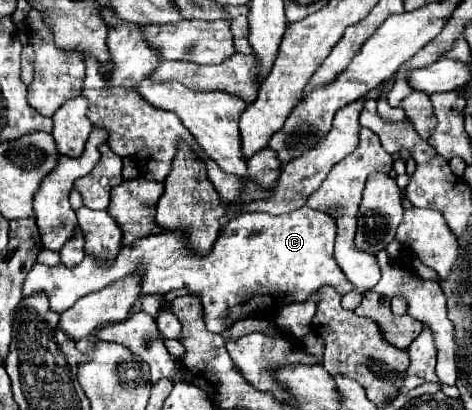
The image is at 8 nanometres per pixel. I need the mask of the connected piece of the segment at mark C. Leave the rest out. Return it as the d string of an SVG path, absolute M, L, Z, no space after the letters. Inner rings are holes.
M307 206L279 216L271 216L267 212L235 214L235 218L223 226L207 256L187 250L183 234L161 232L157 236L141 238L135 246L121 248L117 260L109 266L95 262L89 256L85 256L85 260L75 268L67 268L63 264L35 264L25 278L23 296L45 292L49 296L51 310L61 314L81 296L103 290L111 282L141 270L141 296L167 294L181 288L191 290L201 298L207 330L221 334L225 332L225 316L235 320L255 316L271 304L273 310L279 310L287 304L307 300L321 286L333 286L341 296L351 292L351 282L347 282L347 276L339 270L339 264L333 258L335 234L335 220L329 214Z

